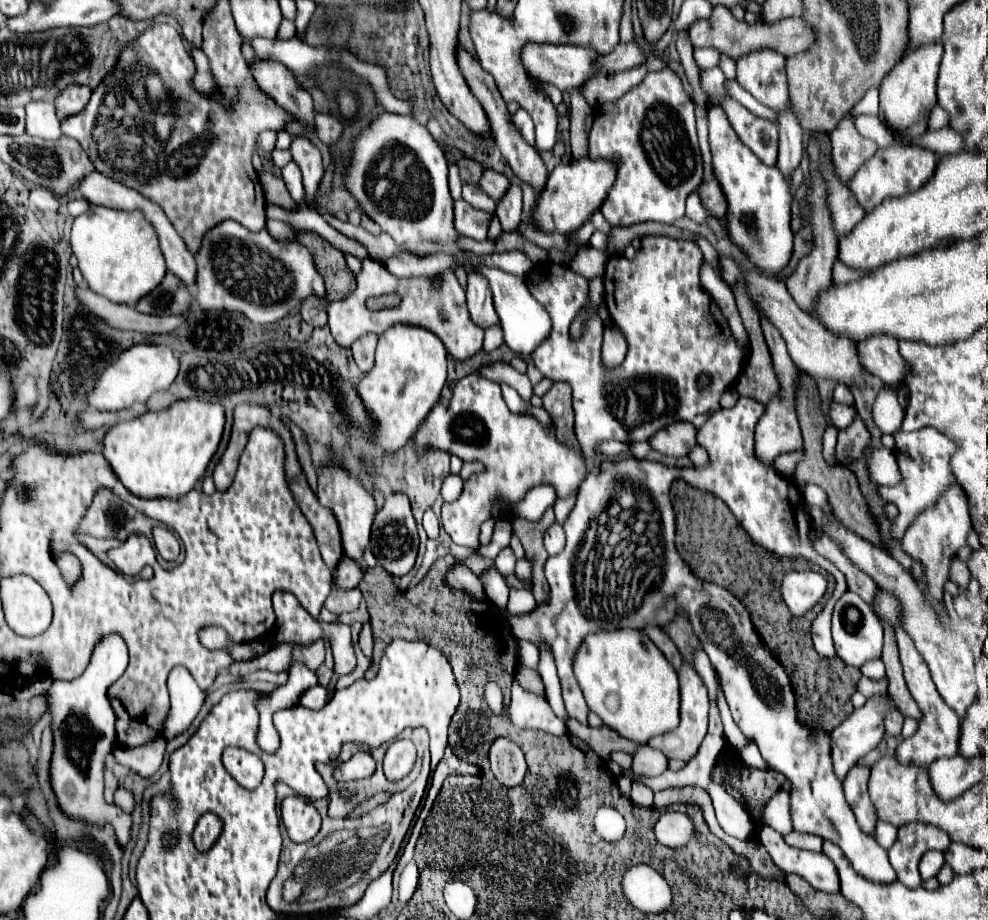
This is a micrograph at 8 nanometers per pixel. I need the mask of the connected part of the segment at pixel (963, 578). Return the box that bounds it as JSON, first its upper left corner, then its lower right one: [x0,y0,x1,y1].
[949,558,971,590]

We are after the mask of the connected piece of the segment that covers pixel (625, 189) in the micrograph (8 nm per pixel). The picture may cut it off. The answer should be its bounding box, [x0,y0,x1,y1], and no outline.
[590,69,702,227]

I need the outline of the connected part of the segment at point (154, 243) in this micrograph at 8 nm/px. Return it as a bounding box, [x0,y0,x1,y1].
[72,207,166,305]

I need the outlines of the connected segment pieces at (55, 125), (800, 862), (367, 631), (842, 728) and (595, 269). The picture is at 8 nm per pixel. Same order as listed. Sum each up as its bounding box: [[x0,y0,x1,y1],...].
[[24,101,62,139],[757,826,840,893],[358,623,372,659],[832,693,894,781],[570,244,608,280]]

